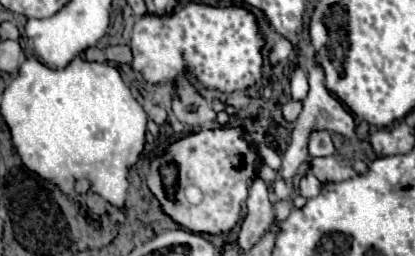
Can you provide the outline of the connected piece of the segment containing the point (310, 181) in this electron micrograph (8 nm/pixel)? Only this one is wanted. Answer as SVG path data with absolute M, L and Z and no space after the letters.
M304 174L300 178L300 194L304 198L314 198L318 192L320 192L320 180L314 176L314 174Z

